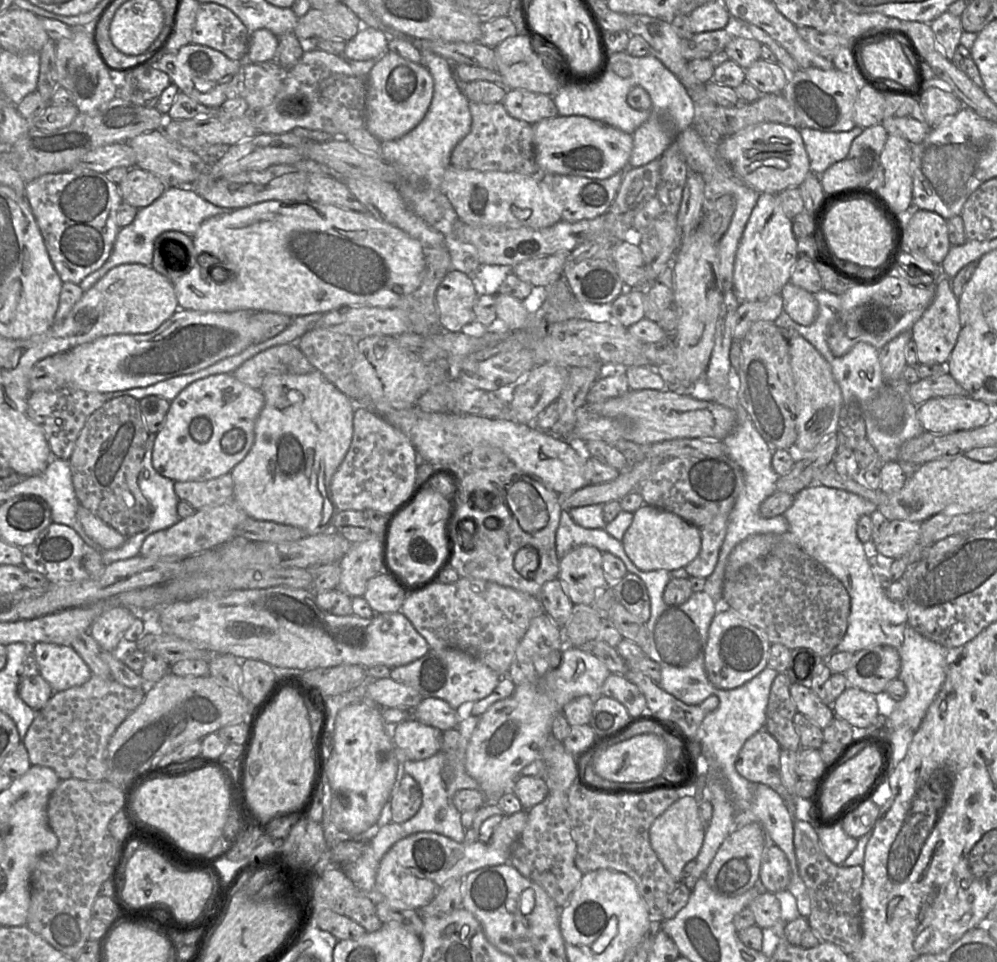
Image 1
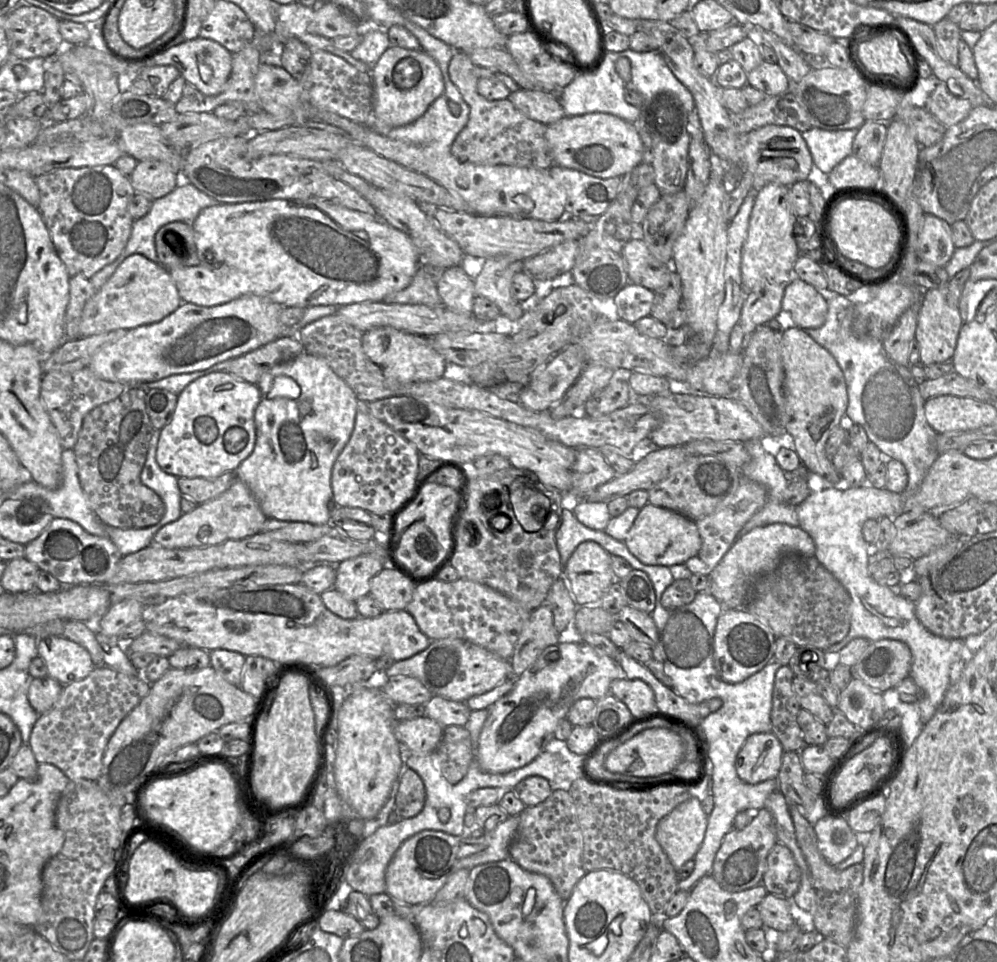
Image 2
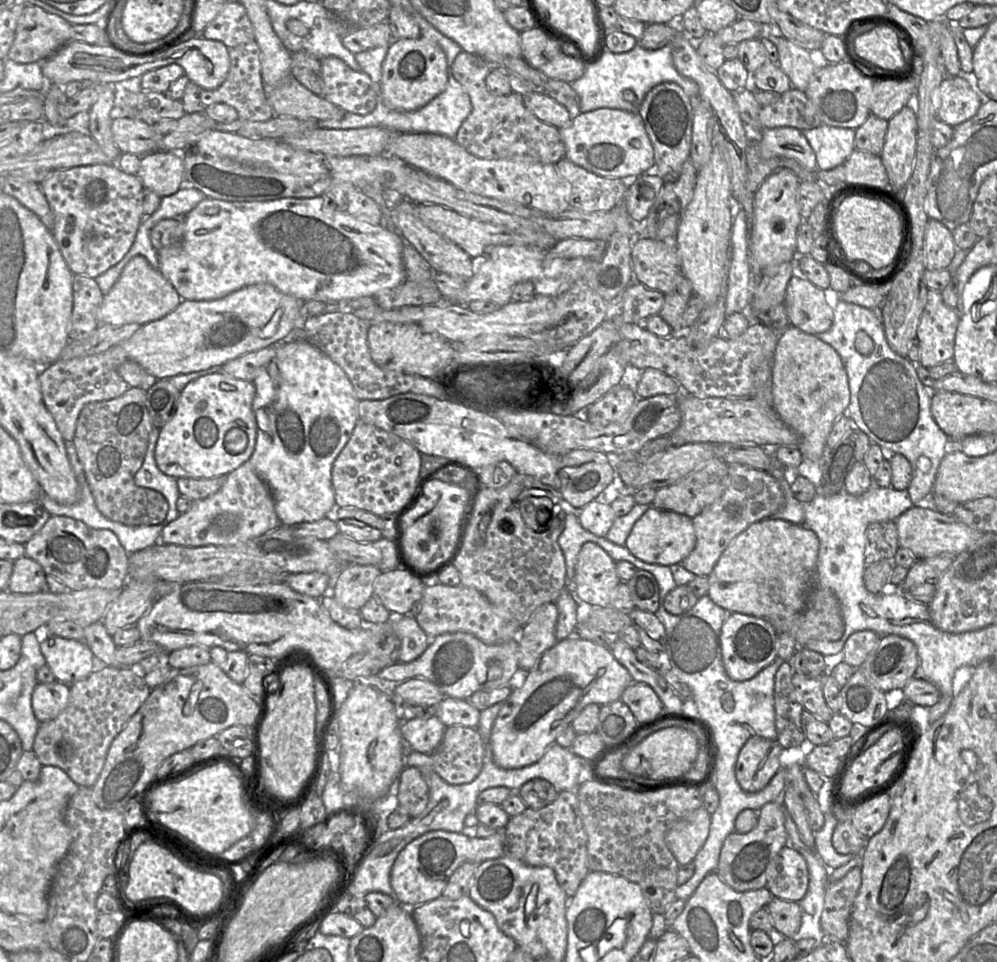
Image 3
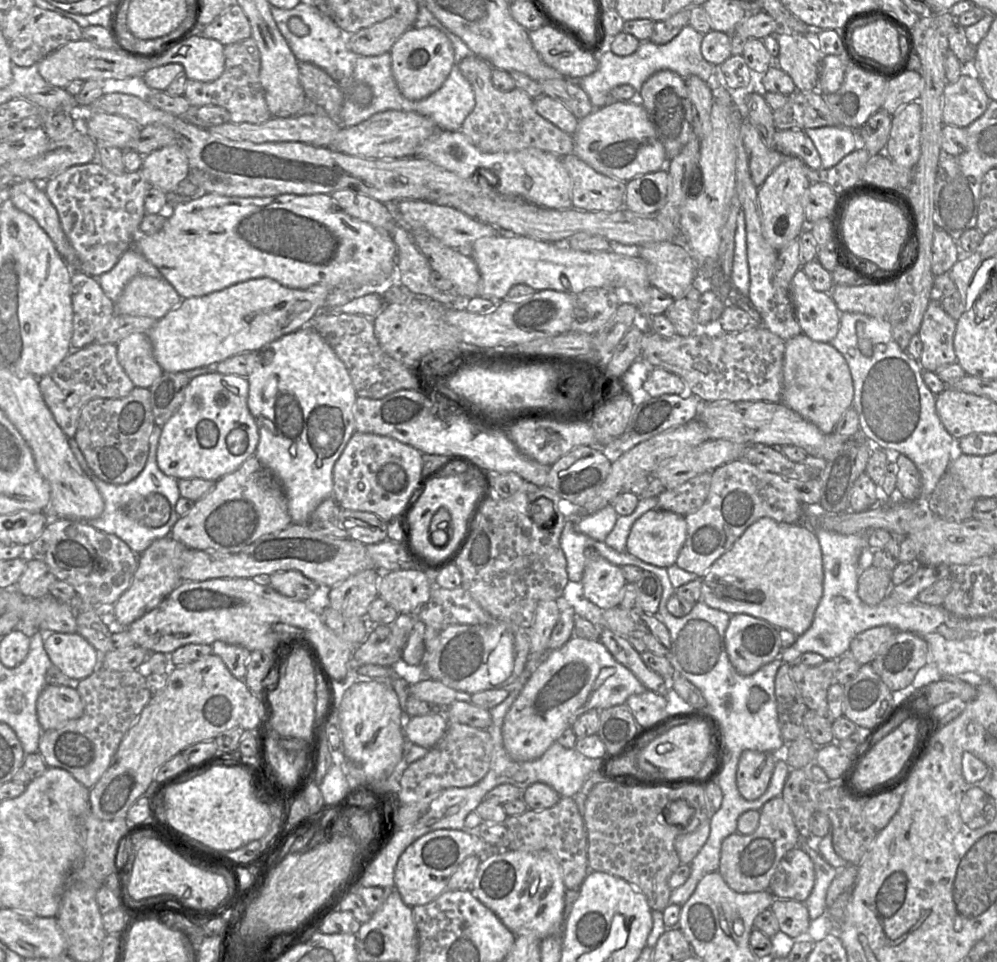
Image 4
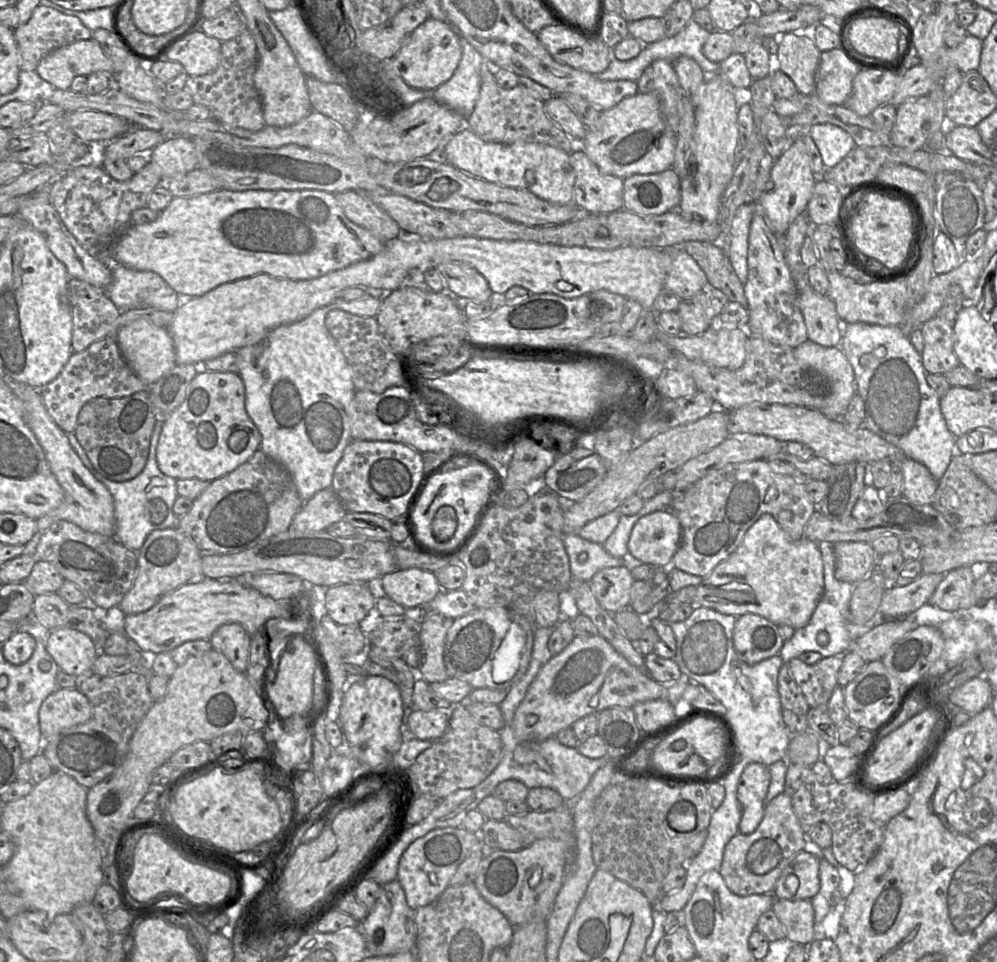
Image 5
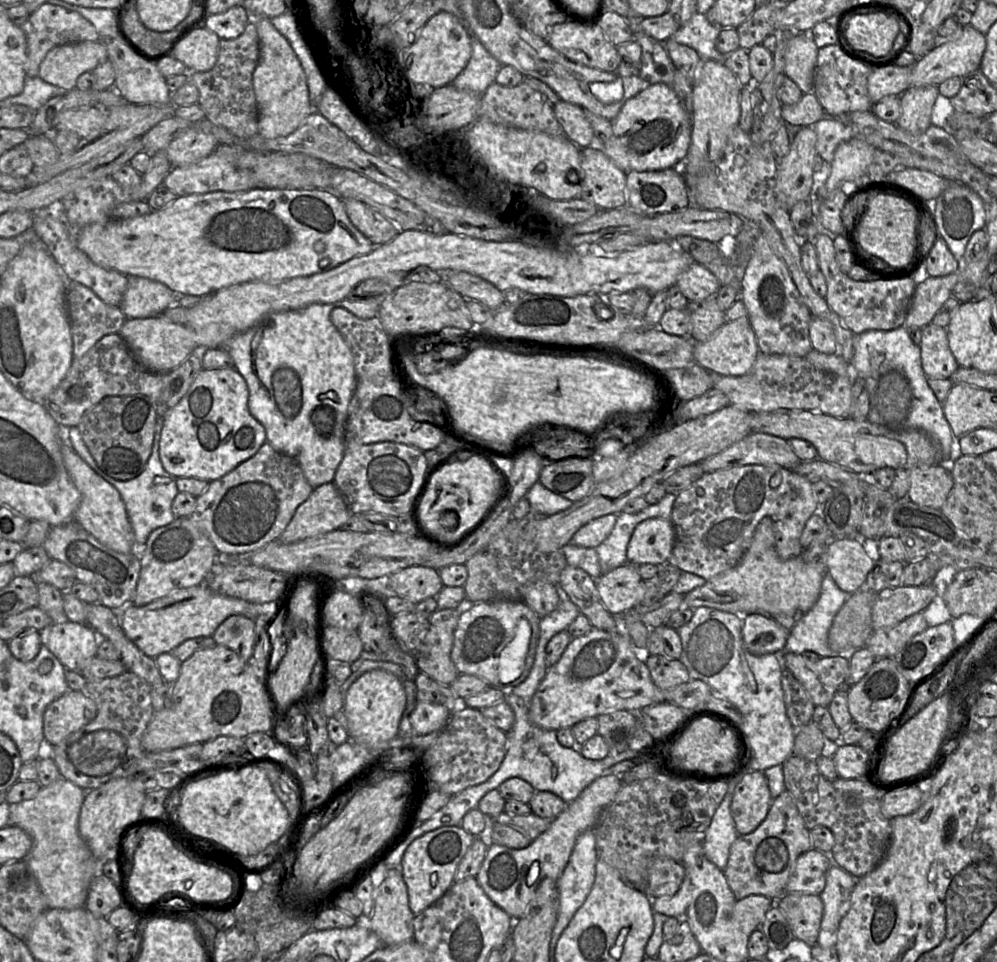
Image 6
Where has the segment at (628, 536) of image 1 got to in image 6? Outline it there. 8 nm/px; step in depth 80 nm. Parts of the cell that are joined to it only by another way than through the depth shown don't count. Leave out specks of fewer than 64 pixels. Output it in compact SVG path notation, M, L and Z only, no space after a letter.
M650 518L639 523L627 547L627 562L662 565L668 563L675 542L671 520Z

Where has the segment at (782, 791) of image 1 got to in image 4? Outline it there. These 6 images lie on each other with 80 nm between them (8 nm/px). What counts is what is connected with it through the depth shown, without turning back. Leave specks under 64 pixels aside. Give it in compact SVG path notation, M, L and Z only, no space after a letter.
M744 750L739 758L736 781L740 794L749 801L762 796L770 783L780 754Z

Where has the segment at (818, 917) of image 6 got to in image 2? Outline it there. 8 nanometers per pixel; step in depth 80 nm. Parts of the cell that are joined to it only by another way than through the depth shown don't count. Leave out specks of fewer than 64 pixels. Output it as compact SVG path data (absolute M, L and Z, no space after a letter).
M768 893L756 906L764 927L784 932L795 925L787 899Z

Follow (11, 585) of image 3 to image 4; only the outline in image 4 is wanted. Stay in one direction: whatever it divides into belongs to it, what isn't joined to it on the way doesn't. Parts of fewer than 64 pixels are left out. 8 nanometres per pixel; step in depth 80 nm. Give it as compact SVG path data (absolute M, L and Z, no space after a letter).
M28 556L26 569L14 588L27 598L39 598L49 595L49 588L56 579L43 561Z

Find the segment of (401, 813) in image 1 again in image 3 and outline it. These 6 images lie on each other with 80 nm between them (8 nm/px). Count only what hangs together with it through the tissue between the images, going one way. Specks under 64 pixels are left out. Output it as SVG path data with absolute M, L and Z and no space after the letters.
M406 767L401 772L397 797L399 806L403 807L411 818L417 817L425 810L429 788L418 768Z

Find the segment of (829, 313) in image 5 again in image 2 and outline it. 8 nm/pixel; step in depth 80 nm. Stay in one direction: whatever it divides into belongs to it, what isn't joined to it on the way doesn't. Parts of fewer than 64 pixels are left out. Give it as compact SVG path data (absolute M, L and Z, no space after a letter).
M794 277L785 289L782 310L790 315L798 328L804 330L818 328L825 323L828 304L821 292Z

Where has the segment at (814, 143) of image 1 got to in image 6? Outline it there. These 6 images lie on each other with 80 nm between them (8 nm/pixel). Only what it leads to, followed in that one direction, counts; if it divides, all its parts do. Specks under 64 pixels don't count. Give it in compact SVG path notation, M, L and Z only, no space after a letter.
M824 116L812 126L817 135L816 153L830 164L837 146L855 136L854 128L834 117Z

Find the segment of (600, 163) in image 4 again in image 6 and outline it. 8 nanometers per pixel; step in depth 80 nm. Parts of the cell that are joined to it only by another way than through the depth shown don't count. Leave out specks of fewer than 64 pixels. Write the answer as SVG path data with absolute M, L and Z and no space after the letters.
M648 85L629 98L618 115L610 121L613 134L603 145L603 151L625 172L671 168L687 155L691 142L692 116L683 109L671 85Z

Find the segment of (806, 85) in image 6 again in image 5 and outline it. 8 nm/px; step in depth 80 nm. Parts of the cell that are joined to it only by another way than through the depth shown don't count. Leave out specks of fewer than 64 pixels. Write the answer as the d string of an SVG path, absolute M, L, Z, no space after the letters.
M788 32L774 37L779 43L774 68L789 76L799 94L813 95L821 53L815 42L807 33Z

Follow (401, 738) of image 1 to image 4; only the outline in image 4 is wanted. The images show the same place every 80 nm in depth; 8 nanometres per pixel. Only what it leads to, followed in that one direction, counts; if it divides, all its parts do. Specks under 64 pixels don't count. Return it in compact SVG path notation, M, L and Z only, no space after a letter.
M440 713L413 716L404 730L404 739L407 737L413 744L426 749L433 748L445 735L448 720Z

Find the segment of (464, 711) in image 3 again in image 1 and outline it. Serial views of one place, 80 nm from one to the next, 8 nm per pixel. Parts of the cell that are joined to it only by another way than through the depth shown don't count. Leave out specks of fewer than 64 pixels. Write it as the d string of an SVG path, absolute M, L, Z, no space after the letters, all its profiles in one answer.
M424 698L417 706L418 721L441 731L455 728L458 724L456 709L439 698Z

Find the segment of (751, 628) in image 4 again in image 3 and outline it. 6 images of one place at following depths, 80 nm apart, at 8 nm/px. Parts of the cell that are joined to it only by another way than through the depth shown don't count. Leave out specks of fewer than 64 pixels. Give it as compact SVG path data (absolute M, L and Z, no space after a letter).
M731 613L722 625L720 645L725 671L735 681L753 678L778 658L778 633L768 620L760 617Z

